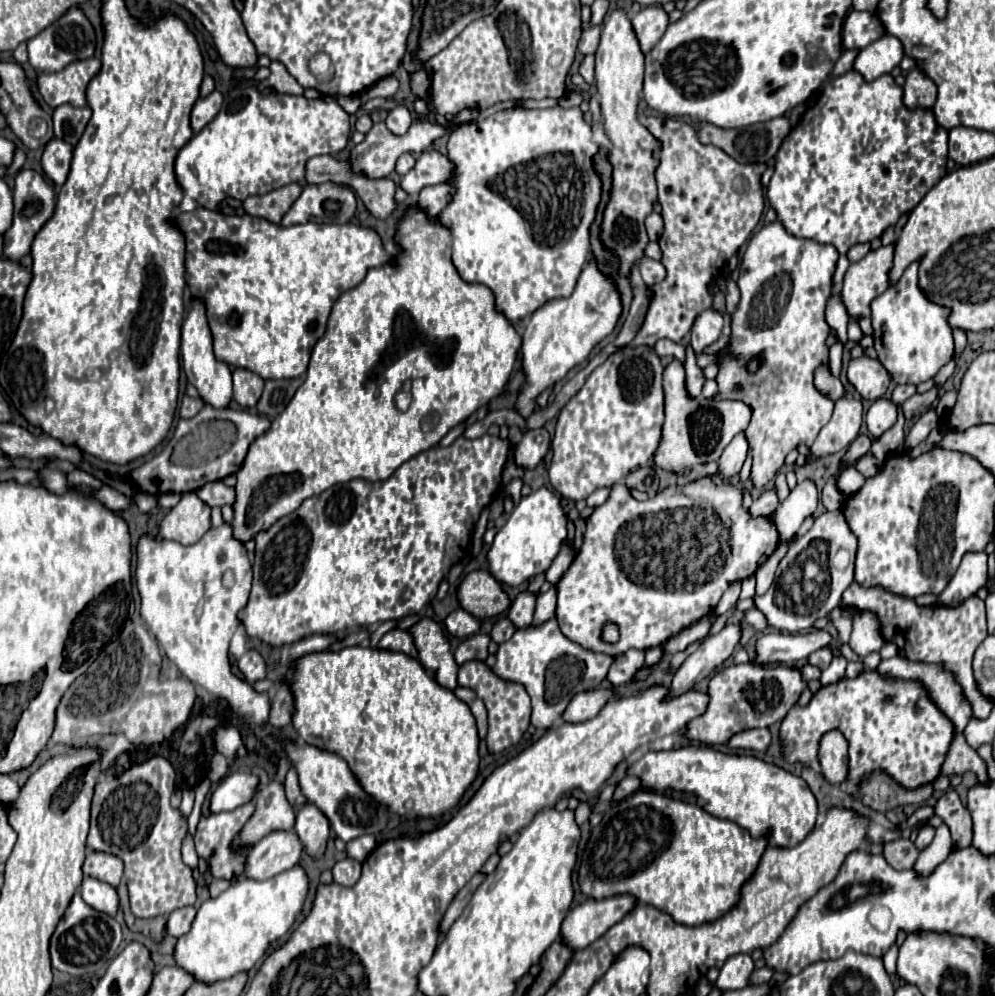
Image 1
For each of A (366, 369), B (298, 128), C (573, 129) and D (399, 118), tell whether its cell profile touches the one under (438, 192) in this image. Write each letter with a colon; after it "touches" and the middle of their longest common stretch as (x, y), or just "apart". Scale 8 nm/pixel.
A: touches (424, 213)
B: apart
C: touches (449, 200)
D: apart

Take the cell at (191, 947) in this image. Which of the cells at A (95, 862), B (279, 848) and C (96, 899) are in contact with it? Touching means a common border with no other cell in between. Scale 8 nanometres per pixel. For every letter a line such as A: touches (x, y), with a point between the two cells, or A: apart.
A: apart
B: touches (270, 877)
C: apart

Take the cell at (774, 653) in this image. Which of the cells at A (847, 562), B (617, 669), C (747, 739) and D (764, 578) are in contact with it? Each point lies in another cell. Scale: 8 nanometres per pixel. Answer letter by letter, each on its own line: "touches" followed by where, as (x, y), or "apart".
A: touches (792, 633)
B: apart
C: apart
D: apart

